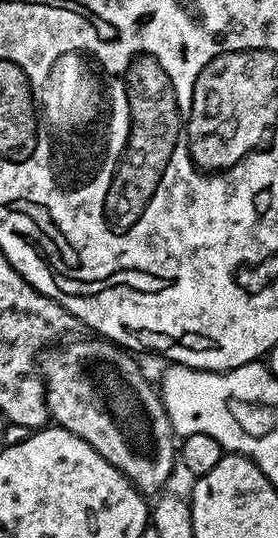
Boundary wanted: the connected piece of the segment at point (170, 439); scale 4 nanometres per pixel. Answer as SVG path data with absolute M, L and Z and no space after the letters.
M105 338L93 339L72 340L43 355L40 371L46 384L46 405L51 419L59 427L84 438L102 458L124 473L143 495L157 495L176 468L176 437L162 397L129 351Z

